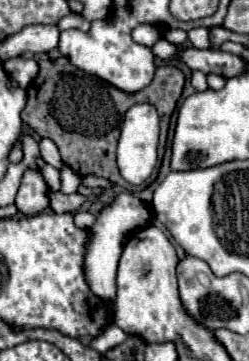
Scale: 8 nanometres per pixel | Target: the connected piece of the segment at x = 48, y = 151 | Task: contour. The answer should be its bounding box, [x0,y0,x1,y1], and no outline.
[39,137,63,169]

